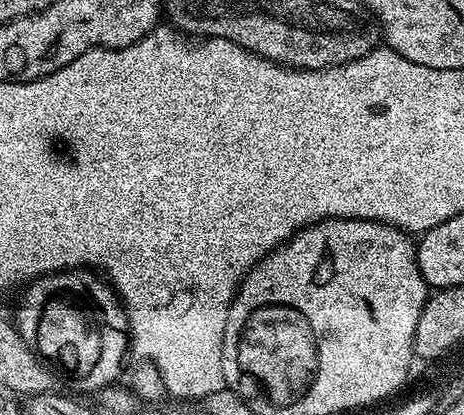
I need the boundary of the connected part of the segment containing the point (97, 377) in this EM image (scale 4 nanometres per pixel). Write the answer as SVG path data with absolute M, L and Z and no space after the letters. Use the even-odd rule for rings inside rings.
M89 268L64 269L61 273L47 273L25 286L26 294L18 305L16 328L26 344L47 362L58 361L62 373L82 393L109 389L122 373L122 360L128 353L128 322L126 311L113 285L105 276Z

